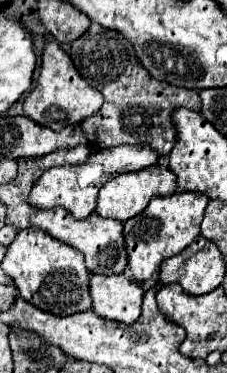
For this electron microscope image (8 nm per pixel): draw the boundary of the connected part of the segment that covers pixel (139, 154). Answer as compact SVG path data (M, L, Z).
M121 145L121 147L97 151L81 165L63 165L63 167L53 167L53 169L45 171L39 177L39 181L35 183L29 203L39 209L51 209L51 207L61 205L71 215L75 215L75 219L85 219L95 211L97 193L109 179L113 179L115 175L121 175L121 173L139 171L149 165L155 165L157 159L159 159L159 155L143 145Z

